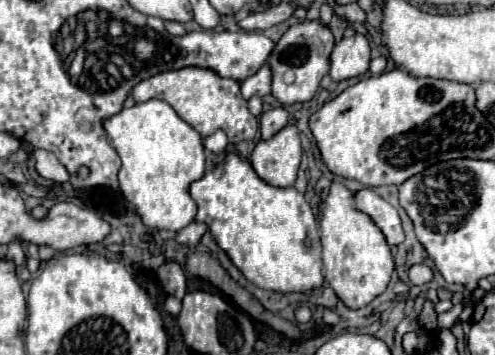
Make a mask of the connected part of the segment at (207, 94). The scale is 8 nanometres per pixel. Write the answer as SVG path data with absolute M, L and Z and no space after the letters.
M185 66L181 70L161 72L157 76L141 80L133 88L131 94L133 94L135 102L145 102L145 100L151 100L151 98L165 100L203 138L207 134L213 134L215 130L223 130L227 134L229 142L237 144L241 140L251 140L255 136L257 128L259 128L257 118L247 108L247 100L241 96L239 82L233 80L233 78L223 78L209 68Z

